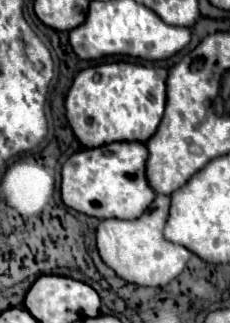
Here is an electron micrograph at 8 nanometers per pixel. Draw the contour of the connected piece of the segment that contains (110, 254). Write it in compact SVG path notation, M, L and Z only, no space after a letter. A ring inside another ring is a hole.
M159 194L147 208L147 212L135 220L119 220L119 218L101 220L97 228L97 250L103 262L109 268L113 268L117 276L139 286L169 284L183 272L187 260L191 258L191 252L183 246L165 240L163 226L167 222L167 214L169 214L169 196Z

